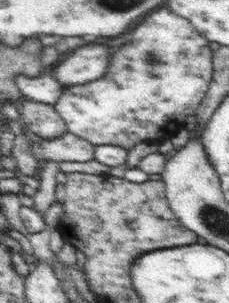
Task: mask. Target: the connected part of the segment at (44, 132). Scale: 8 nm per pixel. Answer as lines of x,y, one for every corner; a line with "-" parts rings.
24,101
17,110
21,124
42,139
56,138
67,131
64,119
52,105

